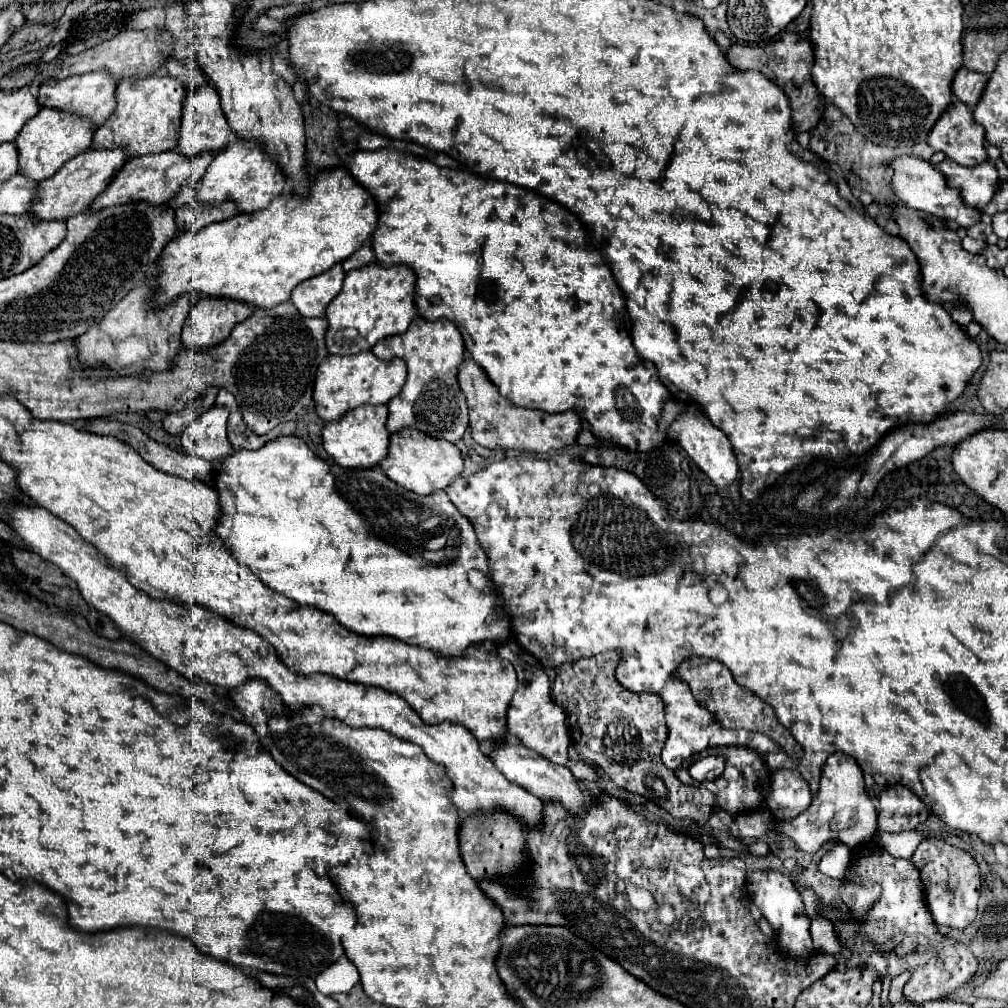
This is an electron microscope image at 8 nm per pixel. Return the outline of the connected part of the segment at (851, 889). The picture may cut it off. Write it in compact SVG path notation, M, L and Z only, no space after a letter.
M841 881L841 885L839 885L839 897L849 907L851 915L857 921L867 919L867 915L873 909L873 903L879 899L879 895L881 895L881 885L863 887L863 885L857 885L851 881Z

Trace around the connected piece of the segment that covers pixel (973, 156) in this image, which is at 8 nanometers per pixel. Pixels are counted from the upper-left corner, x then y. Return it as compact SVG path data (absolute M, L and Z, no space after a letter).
M953 101L929 131L927 145L943 151L959 165L977 165L987 157L985 133L965 103Z

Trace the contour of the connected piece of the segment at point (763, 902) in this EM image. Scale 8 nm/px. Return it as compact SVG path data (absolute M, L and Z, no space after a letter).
M757 871L747 881L747 893L751 901L757 905L757 909L763 913L763 917L769 921L769 925L773 927L777 935L777 945L783 951L787 951L793 957L807 957L809 953L813 953L813 943L809 935L811 919L805 913L803 899L797 887L787 875L777 873L777 871Z

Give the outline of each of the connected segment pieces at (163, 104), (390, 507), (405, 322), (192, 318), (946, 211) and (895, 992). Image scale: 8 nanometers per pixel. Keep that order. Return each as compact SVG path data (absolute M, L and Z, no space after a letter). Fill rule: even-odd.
M145 77L123 79L115 91L117 107L109 121L101 125L91 141L91 149L123 147L127 159L147 153L163 153L177 147L181 127L181 107L185 101L183 83L173 77Z
M289 435L289 437L279 437L275 441L271 441L269 445L263 445L259 451L235 451L233 457L229 457L229 461L221 461L221 465L215 465L217 469L217 481L215 481L215 489L219 493L221 499L221 523L217 527L217 533L221 537L225 537L225 541L231 547L231 553L237 557L237 561L241 565L247 565L253 573L257 573L257 577L273 591L283 593L285 597L301 603L301 605L313 605L319 607L321 611L331 613L343 627L347 627L353 633L361 633L361 635L387 635L387 637L395 637L407 645L415 645L415 647L425 647L429 651L435 651L443 657L459 657L467 647L483 643L483 641L493 641L497 645L505 643L511 635L511 619L509 613L501 611L501 599L497 595L497 589L493 583L489 583L485 589L475 589L471 587L467 573L471 569L479 569L483 573L489 571L489 559L485 557L483 547L479 545L475 531L469 523L467 517L463 517L453 503L449 503L447 493L433 493L429 497L417 497L417 493L409 493L407 489L401 489L397 483L393 483L381 469L341 469L339 465L335 467L335 475L333 469L327 461L319 459L307 445L305 441ZM439 535L449 535L445 547L441 551L427 551L425 543L433 537Z
M373 263L349 271L343 281L341 293L325 311L325 317L329 321L325 333L327 351L331 355L355 355L361 351L371 351L373 345L381 339L405 333L413 317L417 315L413 293L415 273L405 265L383 269Z
M199 299L193 305L185 329L183 343L191 351L205 351L223 343L231 329L245 321L253 309L245 303L225 301L225 299Z
M897 157L893 163L895 175L893 175L893 193L895 197L917 211L925 211L931 215L939 215L943 219L955 219L961 227L971 227L975 223L981 221L981 213L969 205L965 205L965 201L961 199L961 191L955 187L949 187L945 177L933 169L931 163L919 159L919 157ZM955 215L955 217L951 217Z
M909 971L897 975L893 981L891 981L890 991L888 998L891 1003L903 1002L905 1001L905 995L903 995L903 987L905 983L909 981Z

